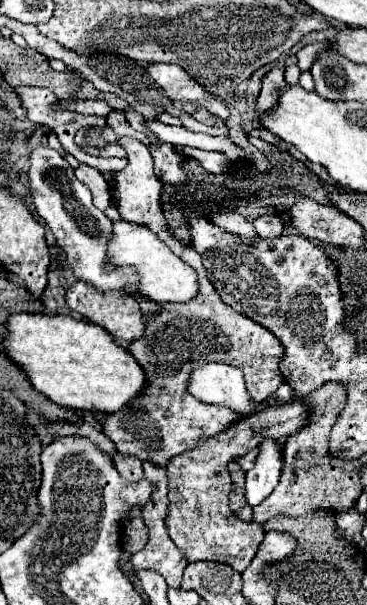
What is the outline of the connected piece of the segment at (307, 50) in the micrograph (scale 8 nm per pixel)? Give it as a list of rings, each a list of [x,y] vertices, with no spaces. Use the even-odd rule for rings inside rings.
[[[316,42],[316,44],[308,44],[308,46],[300,48],[300,50],[296,52],[298,68],[300,68],[300,70],[310,70],[312,64],[316,62],[316,56],[318,56],[322,50],[326,50],[326,48],[328,48],[326,42]]]

